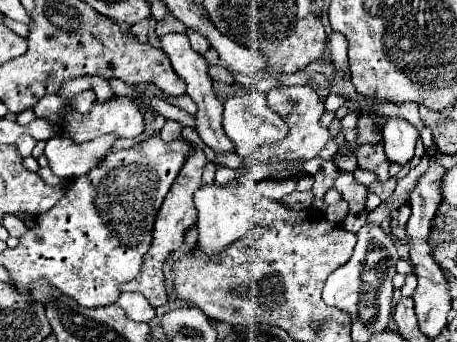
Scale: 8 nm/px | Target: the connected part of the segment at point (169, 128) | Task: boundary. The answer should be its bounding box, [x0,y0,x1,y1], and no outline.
[162,120,182,140]

